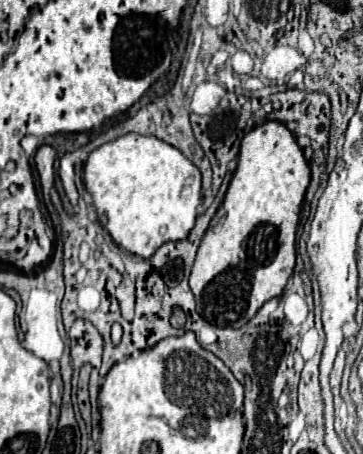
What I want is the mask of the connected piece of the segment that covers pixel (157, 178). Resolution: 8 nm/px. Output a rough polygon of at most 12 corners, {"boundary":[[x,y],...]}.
{"boundary":[[138,133],[94,149],[84,185],[114,243],[188,239],[200,171]]}

